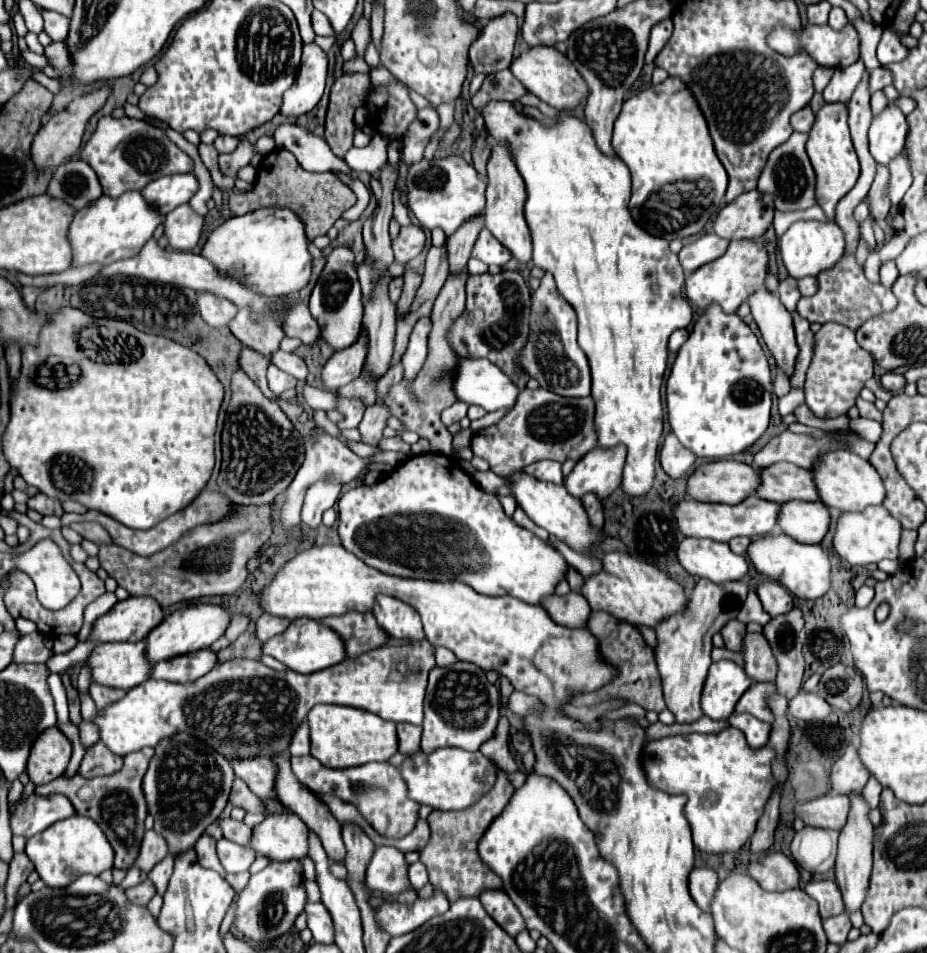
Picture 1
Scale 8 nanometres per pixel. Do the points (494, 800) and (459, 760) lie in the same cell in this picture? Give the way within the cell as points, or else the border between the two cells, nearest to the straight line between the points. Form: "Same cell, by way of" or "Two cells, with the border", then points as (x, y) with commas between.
Two cells, with the border (465, 809), (465, 807), (469, 807), (469, 805), (478, 801), (483, 795), (486, 795), (490, 788), (493, 788), (494, 780), (496, 780), (496, 766)

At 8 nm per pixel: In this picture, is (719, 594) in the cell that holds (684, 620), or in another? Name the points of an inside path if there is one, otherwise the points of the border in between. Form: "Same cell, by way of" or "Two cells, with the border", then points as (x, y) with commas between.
Same cell, by way of (685, 620)

